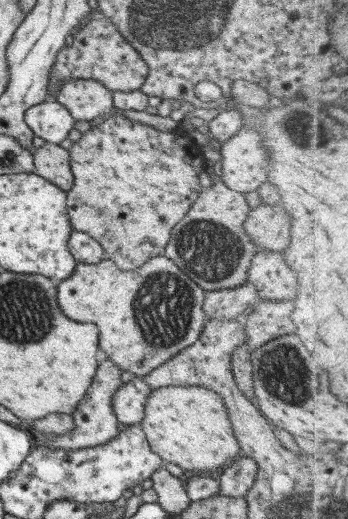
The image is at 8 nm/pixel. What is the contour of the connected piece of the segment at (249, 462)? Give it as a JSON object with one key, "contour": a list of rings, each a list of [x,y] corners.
{"contour":[[[242,457],[239,461],[231,462],[228,470],[215,475],[218,480],[218,494],[215,494],[214,497],[217,497],[217,495],[222,495],[223,497],[244,497],[252,483],[254,483],[254,475],[256,475],[256,464],[254,464],[254,460],[248,457]]]}

